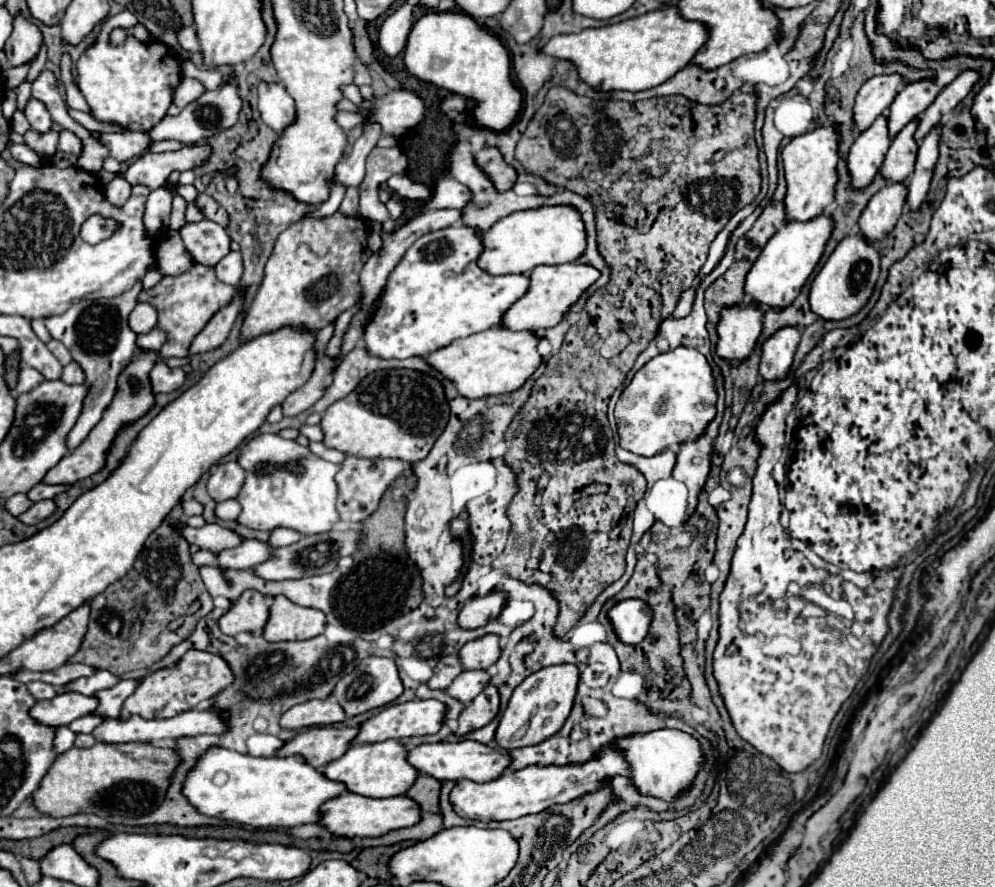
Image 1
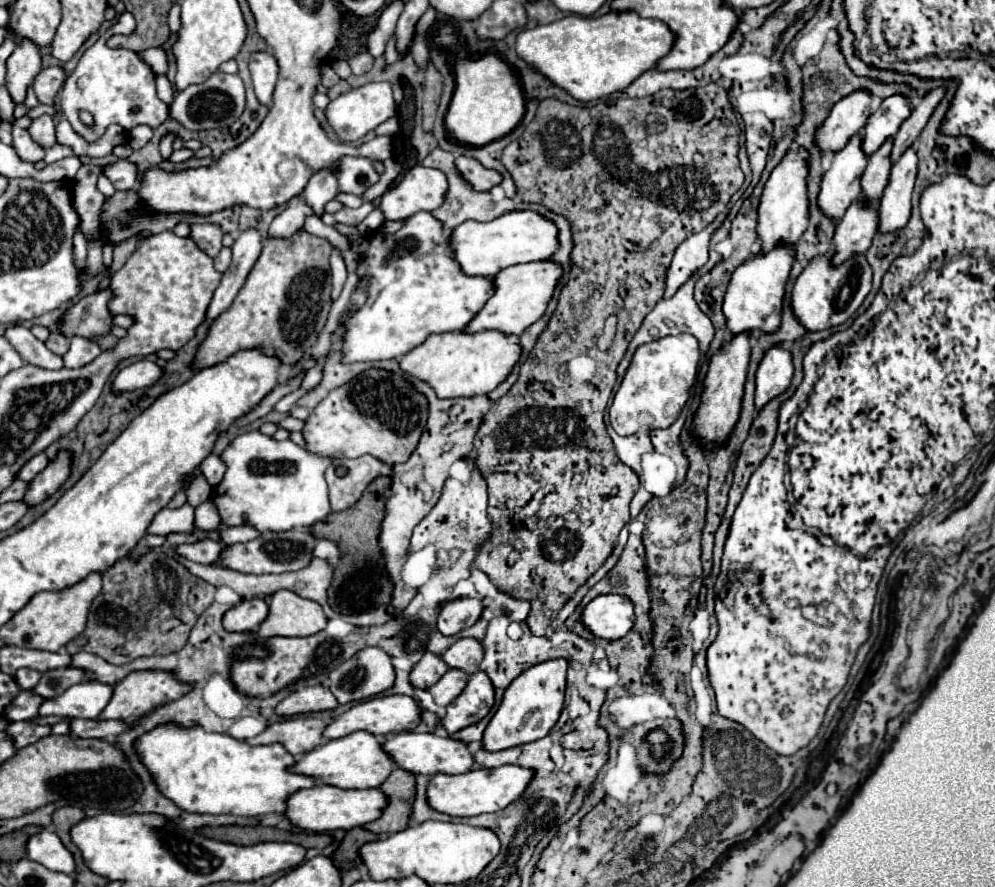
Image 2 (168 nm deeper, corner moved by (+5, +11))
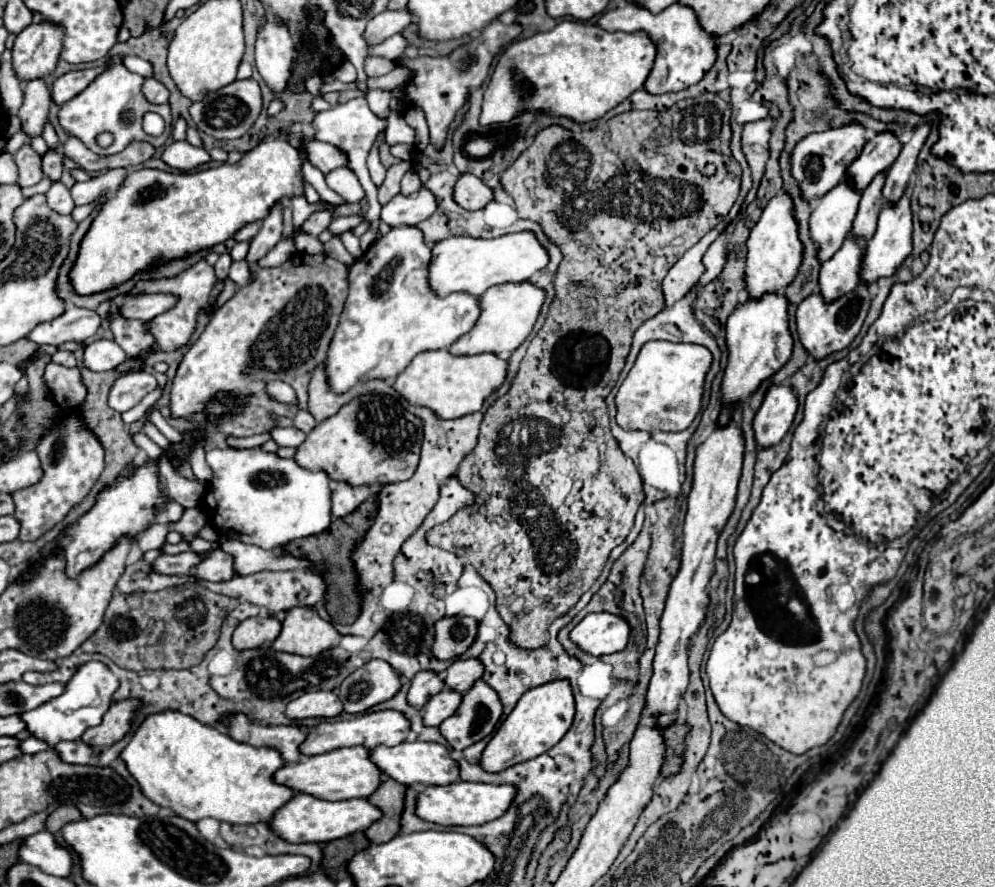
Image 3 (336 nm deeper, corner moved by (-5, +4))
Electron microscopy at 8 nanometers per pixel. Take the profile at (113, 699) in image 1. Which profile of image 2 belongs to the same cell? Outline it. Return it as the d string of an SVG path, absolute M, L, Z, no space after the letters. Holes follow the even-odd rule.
M84 681L68 687L54 699L44 699L38 713L42 717L56 715L68 719L96 719L112 697L110 685Z

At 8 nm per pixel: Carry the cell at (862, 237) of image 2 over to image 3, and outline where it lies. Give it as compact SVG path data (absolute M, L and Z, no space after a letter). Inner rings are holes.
M848 234L842 248L822 264L820 292L826 302L832 302L838 296L852 292L860 282L862 256L864 256L864 248L860 246L860 242L862 240L858 240L858 236Z

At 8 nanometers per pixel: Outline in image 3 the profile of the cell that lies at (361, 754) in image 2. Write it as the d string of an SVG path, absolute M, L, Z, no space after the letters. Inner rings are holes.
M364 746L338 748L318 756L304 756L298 764L286 764L274 774L274 780L290 786L296 792L312 794L322 800L348 800L348 798L368 798L378 784L382 784L380 768L370 760L370 750Z

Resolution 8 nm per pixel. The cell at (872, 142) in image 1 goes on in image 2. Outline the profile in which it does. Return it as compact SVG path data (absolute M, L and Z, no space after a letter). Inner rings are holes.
M862 135L852 137L852 141L834 155L820 183L816 205L834 223L840 221L846 209L860 197L860 177L868 163L868 157L860 149L860 141Z

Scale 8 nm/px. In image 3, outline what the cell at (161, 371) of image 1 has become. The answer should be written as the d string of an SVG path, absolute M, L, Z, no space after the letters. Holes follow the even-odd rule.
M144 370L122 374L110 388L108 404L116 412L126 412L140 404L140 400L158 386L156 378Z

